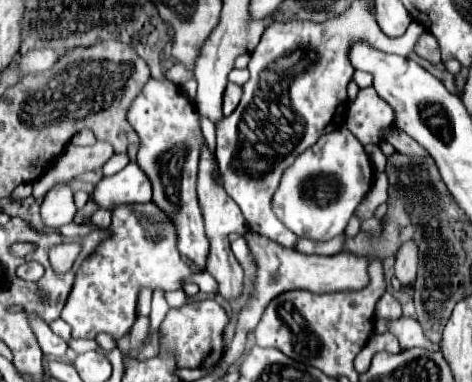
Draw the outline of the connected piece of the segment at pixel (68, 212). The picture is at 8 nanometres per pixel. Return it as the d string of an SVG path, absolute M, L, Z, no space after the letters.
M57 184L41 202L41 220L51 230L73 222L75 212L73 190L67 184Z

